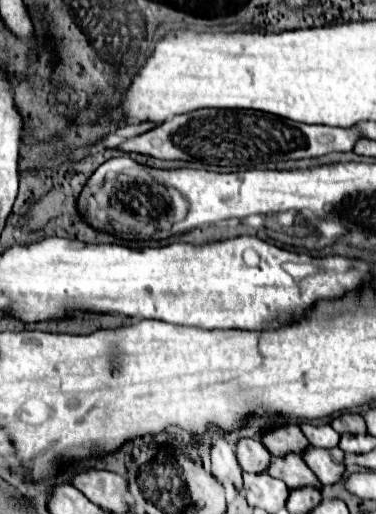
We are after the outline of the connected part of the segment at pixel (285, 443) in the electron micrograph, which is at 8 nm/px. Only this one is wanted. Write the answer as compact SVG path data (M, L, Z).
M283 425L279 429L273 429L263 435L261 443L275 457L285 457L289 453L301 455L309 447L309 441L303 435L303 431L299 429L299 425Z

